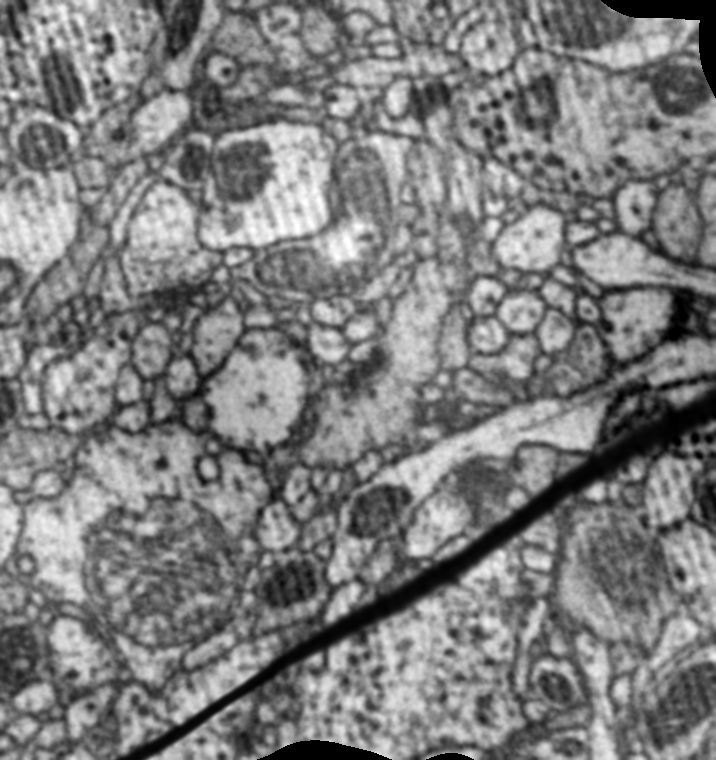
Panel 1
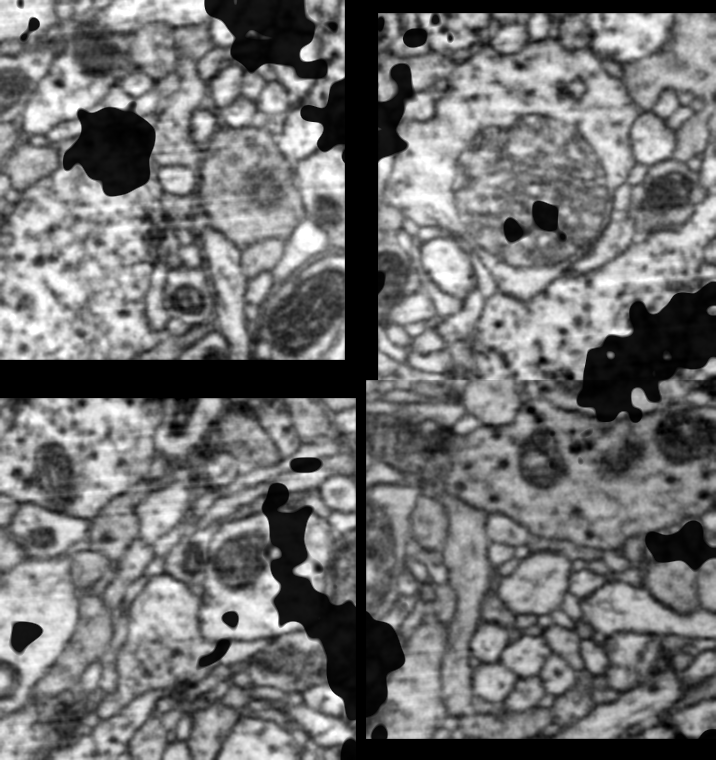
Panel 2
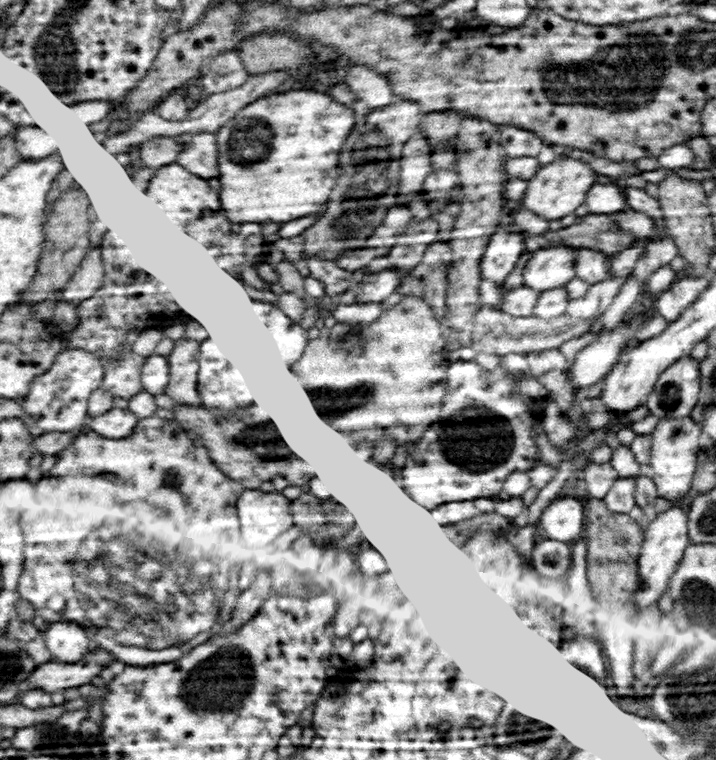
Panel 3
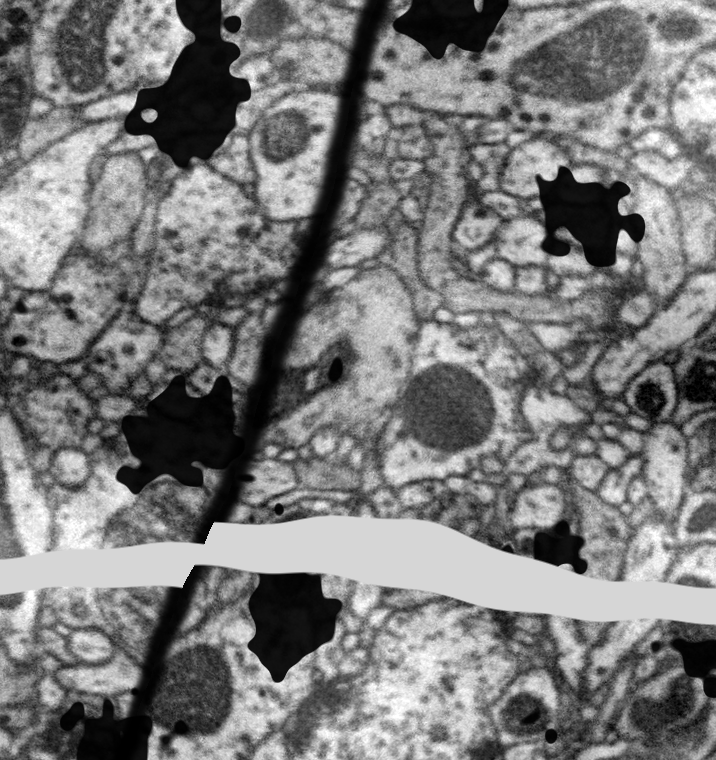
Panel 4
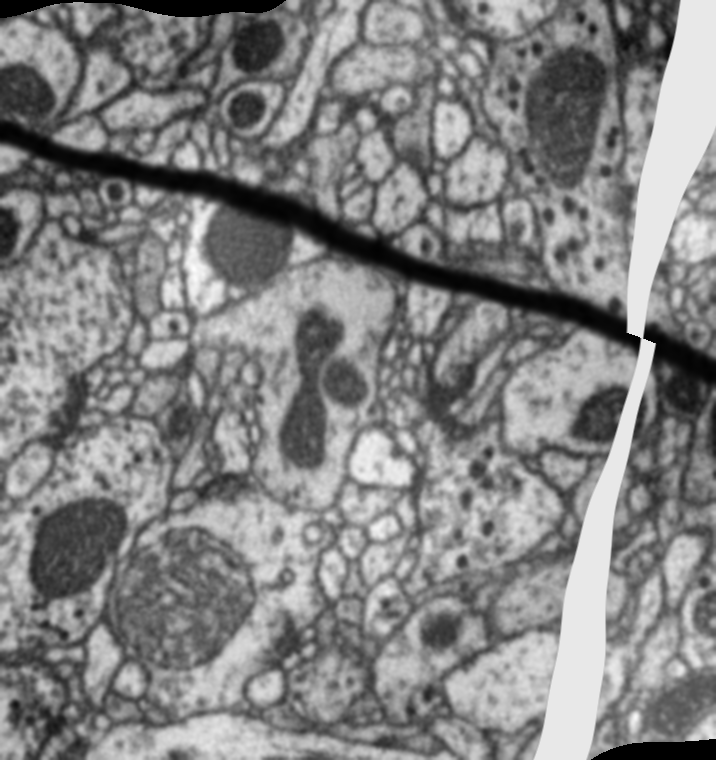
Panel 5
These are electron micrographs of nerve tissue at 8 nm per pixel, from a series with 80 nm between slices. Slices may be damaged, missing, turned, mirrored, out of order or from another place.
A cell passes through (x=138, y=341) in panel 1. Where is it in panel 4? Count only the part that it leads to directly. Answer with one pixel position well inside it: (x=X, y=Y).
(x=182, y=351)

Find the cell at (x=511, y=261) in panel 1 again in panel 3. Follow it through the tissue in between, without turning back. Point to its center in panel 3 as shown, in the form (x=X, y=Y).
(x=557, y=190)

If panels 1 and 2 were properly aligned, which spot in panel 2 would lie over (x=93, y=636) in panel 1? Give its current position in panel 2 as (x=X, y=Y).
(x=462, y=254)

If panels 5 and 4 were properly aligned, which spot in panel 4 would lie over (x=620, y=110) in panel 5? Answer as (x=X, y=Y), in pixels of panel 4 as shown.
(x=577, y=2)

